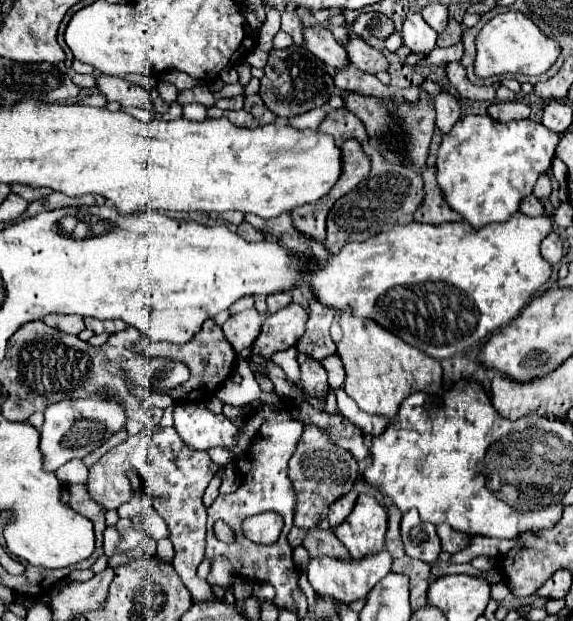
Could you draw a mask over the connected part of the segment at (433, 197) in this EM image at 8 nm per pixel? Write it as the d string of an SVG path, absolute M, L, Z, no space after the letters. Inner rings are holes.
M434 164L426 168L422 174L424 178L424 200L414 212L416 222L428 222L428 224L444 224L458 220L458 214L442 200L442 192L436 184L436 174L434 174Z

